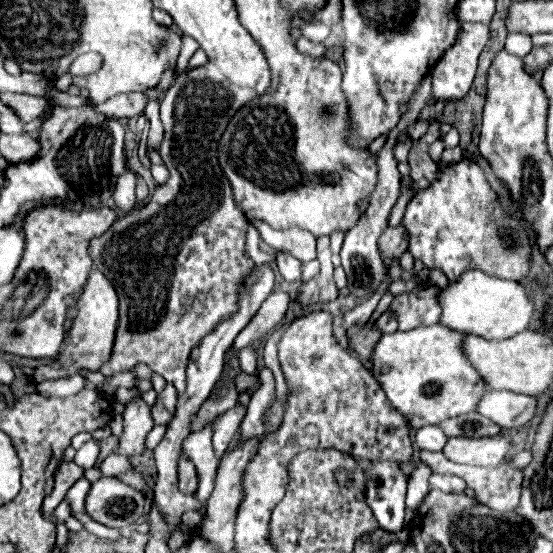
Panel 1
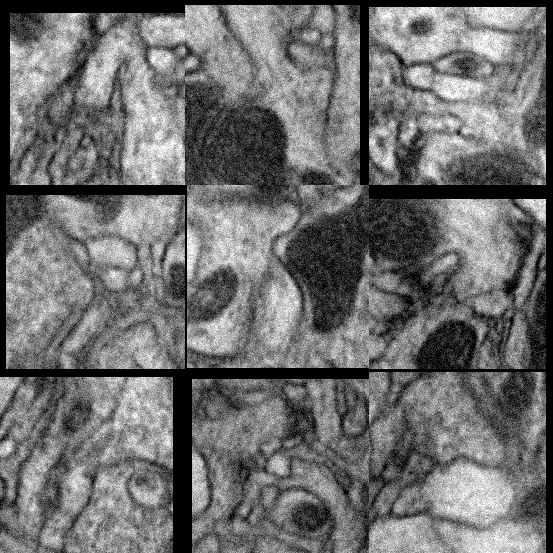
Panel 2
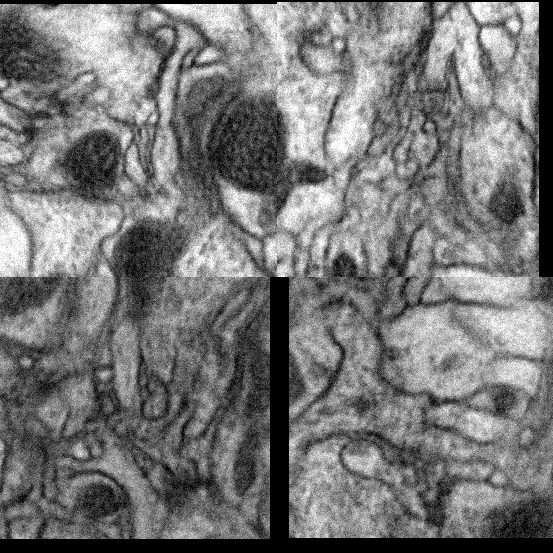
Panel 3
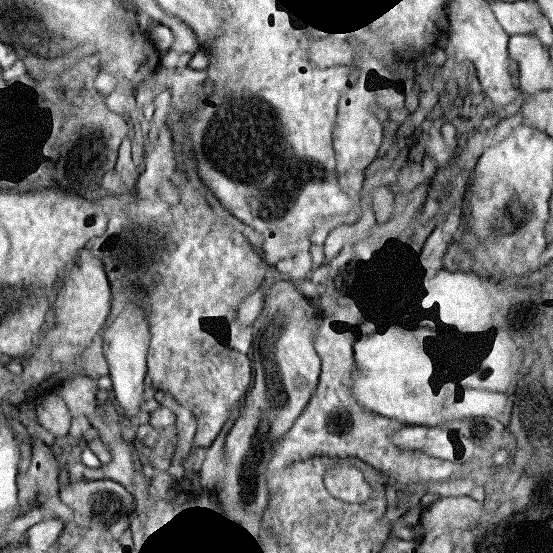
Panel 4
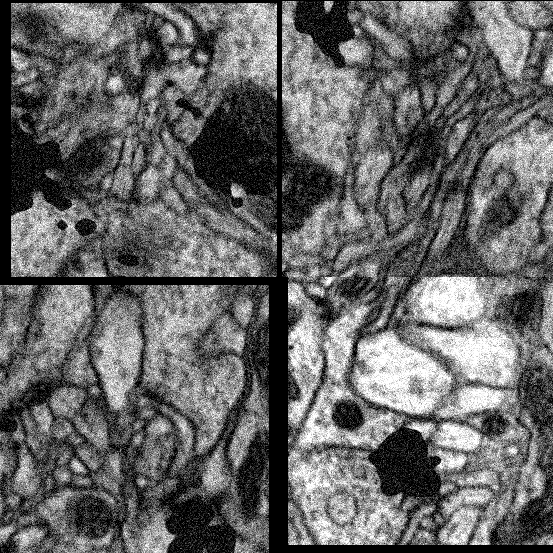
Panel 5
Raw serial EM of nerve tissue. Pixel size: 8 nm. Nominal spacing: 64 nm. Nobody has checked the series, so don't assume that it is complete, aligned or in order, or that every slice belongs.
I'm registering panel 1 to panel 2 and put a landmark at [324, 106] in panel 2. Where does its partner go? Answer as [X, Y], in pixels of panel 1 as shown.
[334, 101]

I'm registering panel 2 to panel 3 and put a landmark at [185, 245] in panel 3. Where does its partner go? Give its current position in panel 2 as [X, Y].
[368, 237]

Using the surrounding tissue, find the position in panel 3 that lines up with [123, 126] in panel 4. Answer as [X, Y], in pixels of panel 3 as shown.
[128, 131]

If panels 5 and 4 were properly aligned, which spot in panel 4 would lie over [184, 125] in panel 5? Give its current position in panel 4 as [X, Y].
[182, 129]

